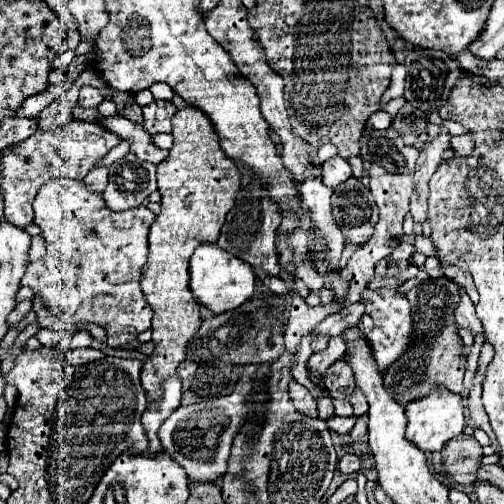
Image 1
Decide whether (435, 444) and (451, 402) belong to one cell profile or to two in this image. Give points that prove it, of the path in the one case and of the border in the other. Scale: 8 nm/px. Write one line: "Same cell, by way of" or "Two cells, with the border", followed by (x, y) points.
Same cell, by way of (441, 424)

